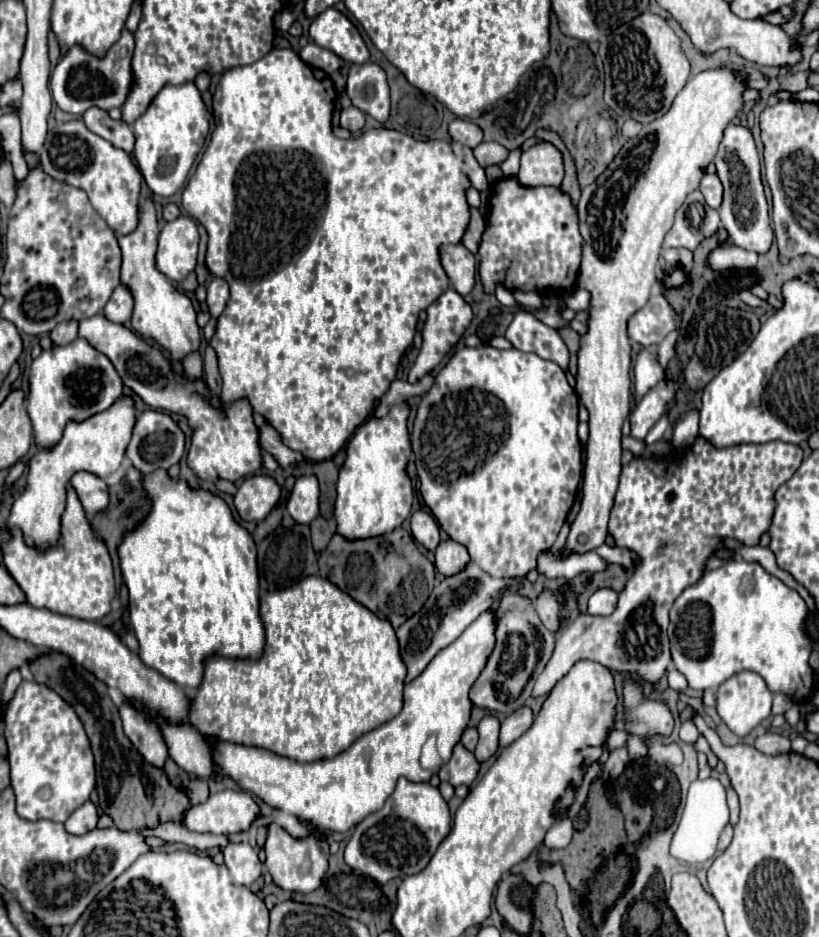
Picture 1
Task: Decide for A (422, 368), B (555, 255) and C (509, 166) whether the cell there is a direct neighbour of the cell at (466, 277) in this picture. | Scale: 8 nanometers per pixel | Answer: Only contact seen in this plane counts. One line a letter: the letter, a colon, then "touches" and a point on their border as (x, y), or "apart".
A: touches (457, 291)
B: touches (477, 263)
C: apart

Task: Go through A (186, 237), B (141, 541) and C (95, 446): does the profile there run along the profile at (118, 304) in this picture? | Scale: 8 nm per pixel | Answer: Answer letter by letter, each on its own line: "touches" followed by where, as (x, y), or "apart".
A: apart
B: apart
C: apart

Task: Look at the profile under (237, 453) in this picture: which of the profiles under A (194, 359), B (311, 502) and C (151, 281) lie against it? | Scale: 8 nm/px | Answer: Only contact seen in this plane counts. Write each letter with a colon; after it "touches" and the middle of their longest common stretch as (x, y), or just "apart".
A: touches (192, 381)
B: apart
C: touches (152, 343)

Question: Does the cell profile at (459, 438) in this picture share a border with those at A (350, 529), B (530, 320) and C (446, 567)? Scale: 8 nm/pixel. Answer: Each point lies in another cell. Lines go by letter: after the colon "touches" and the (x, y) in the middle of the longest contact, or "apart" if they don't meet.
A: touches (411, 446)
B: touches (540, 357)
C: touches (463, 545)

